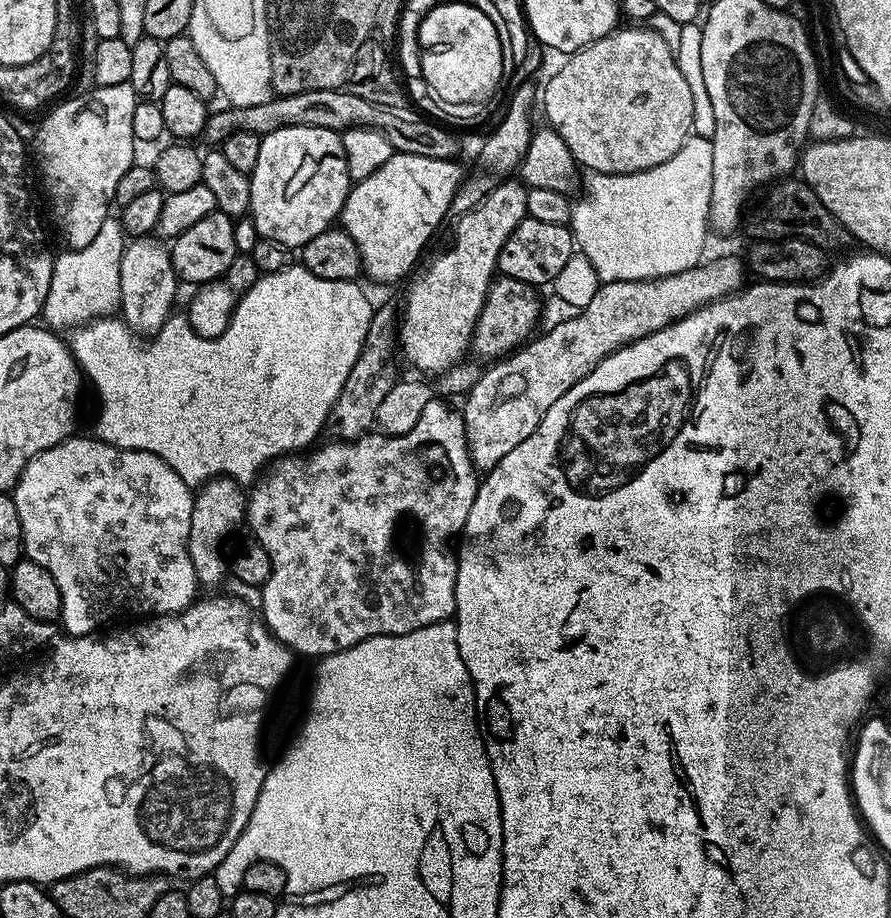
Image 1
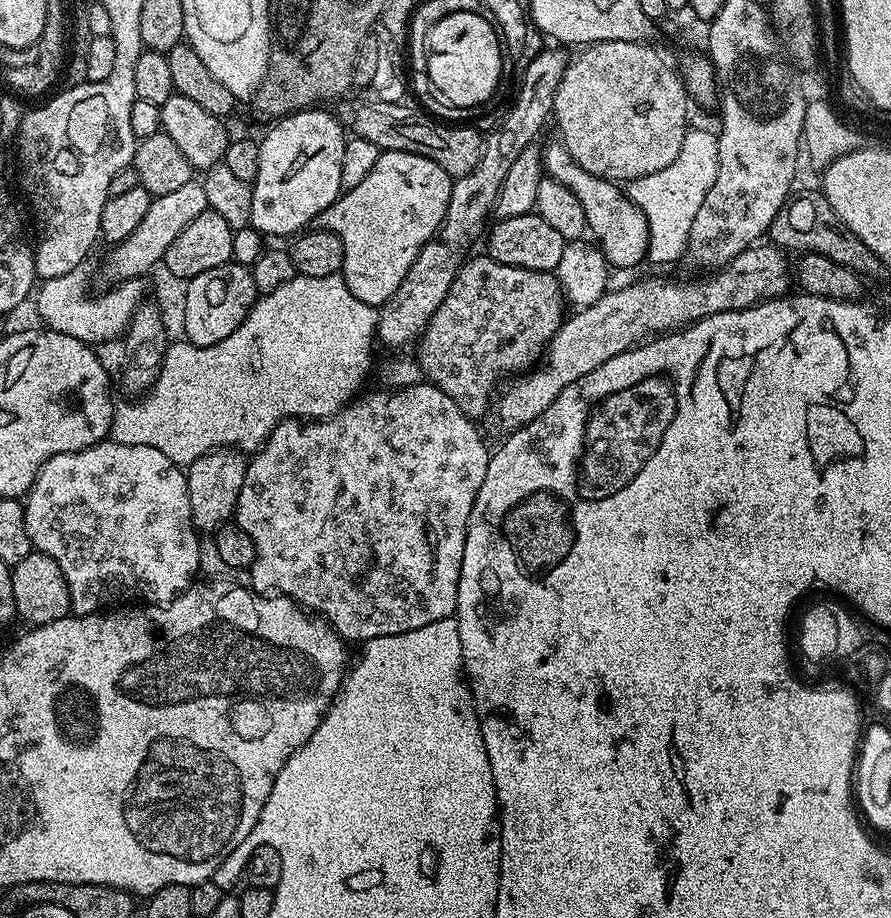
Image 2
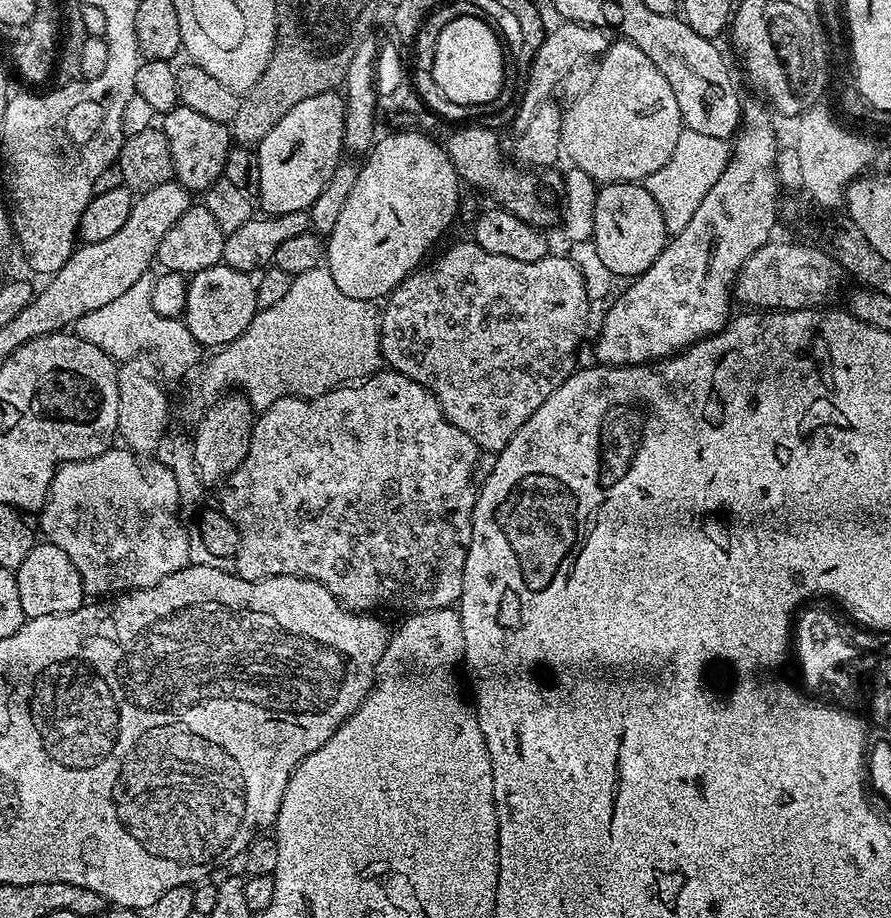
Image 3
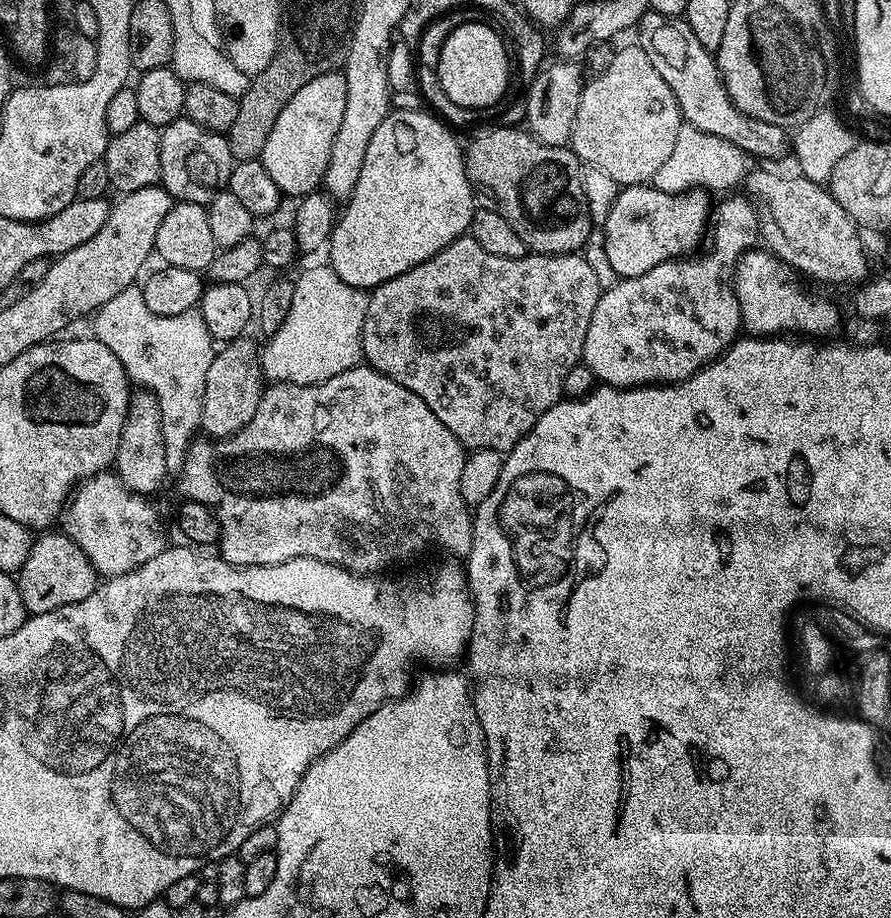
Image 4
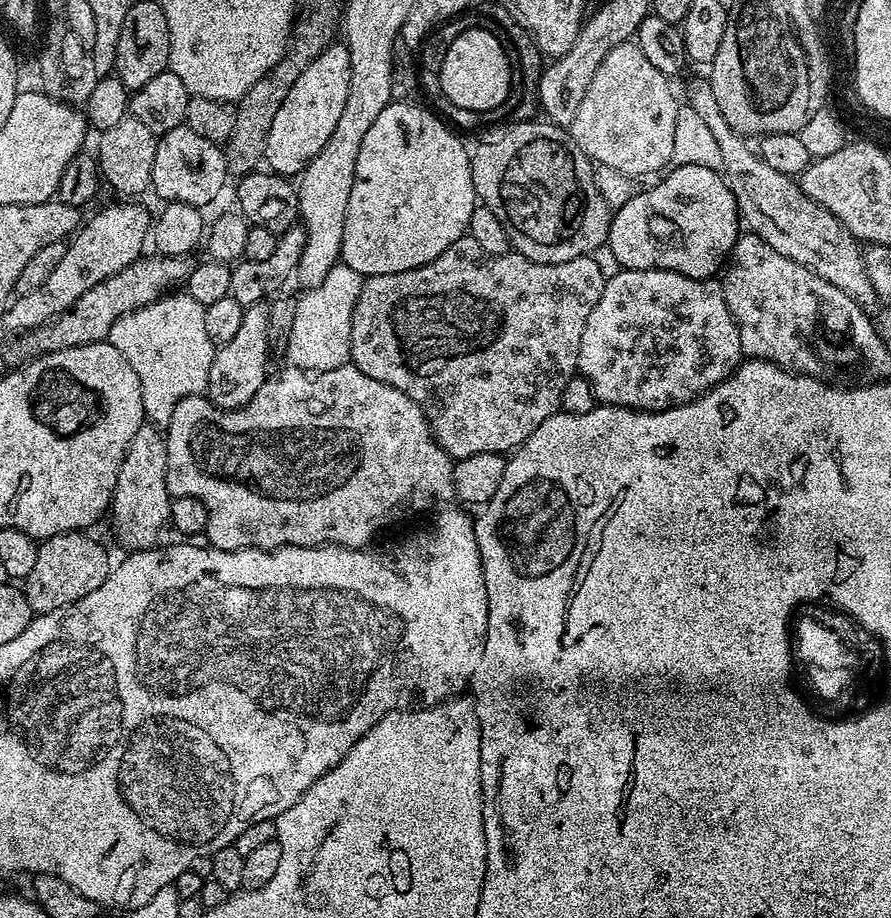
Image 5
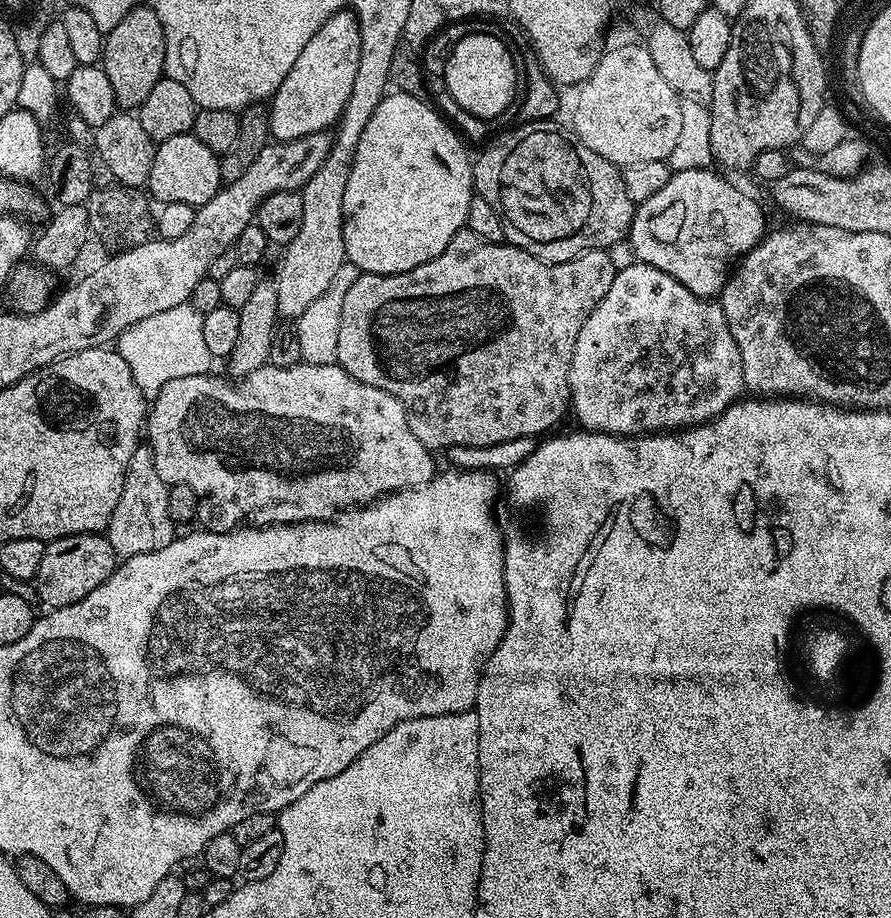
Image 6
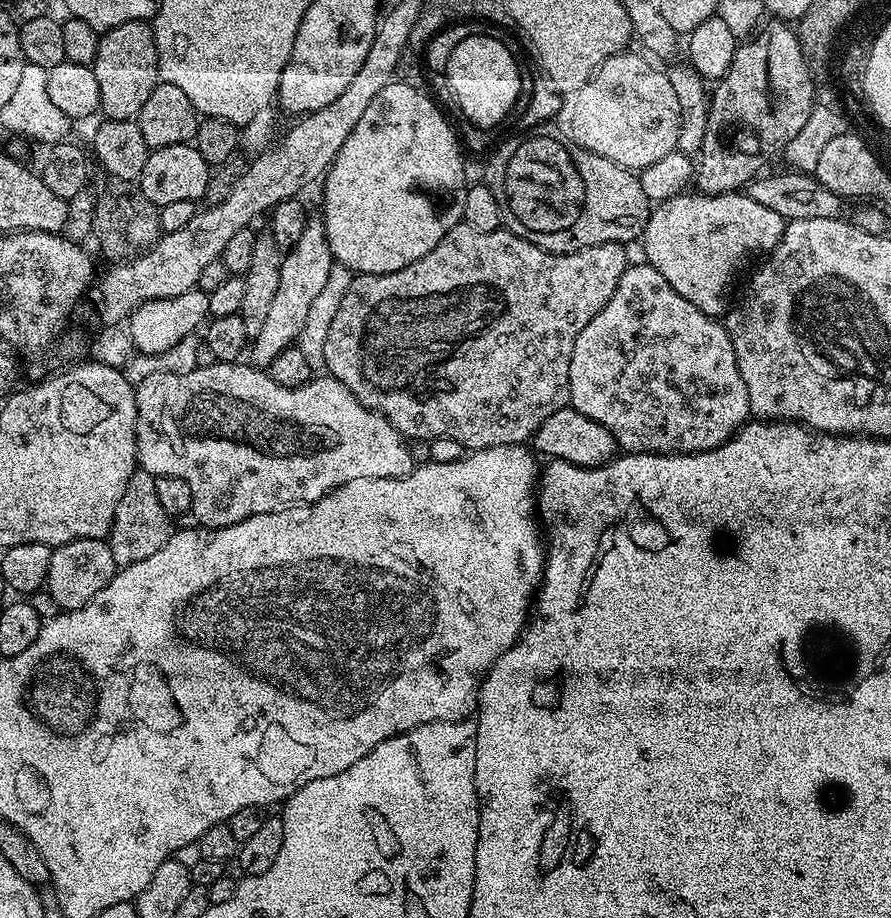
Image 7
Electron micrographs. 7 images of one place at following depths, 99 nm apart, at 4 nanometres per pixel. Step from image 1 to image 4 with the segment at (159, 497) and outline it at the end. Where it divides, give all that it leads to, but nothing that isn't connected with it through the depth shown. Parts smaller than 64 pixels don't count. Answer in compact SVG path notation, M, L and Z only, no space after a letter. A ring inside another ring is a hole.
M115 471L91 476L73 491L62 516L62 531L90 558L101 577L121 576L164 551L164 524L147 496L131 492Z

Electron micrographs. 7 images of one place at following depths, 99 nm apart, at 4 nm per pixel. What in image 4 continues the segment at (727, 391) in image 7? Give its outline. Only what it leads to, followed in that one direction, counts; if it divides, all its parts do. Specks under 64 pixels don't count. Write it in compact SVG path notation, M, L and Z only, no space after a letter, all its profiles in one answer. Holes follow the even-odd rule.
M736 194L725 195L723 197L725 200L717 208L715 205L715 215L717 212L720 217L717 220L715 217L714 223L711 225L710 240L712 236L712 245L708 249L705 247L699 254L692 254L687 258L662 262L658 266L654 266L654 270L646 270L646 274L617 279L615 281L617 284L613 288L605 287L601 291L600 297L598 298L598 306L594 306L594 314L590 318L590 326L586 330L586 342L584 343L584 355L582 357L583 367L588 367L600 379L597 381L601 385L609 388L643 388L646 384L676 384L679 380L690 378L695 372L706 367L706 365L713 364L741 335L740 307L738 306L738 298L736 297L736 287L732 285L732 278L736 271L736 264L740 261L740 255L743 252L753 251L761 239L761 234L760 219L756 213L756 207L752 205L752 201L744 194L739 194L740 196L732 195Z

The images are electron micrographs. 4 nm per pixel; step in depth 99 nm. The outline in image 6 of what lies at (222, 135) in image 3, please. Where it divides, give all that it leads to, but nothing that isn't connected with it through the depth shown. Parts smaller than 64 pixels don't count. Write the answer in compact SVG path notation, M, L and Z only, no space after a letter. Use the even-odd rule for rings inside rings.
M178 134L178 138L166 138L156 144L154 166L150 166L150 178L146 185L153 201L160 204L186 202L197 209L210 202L221 187L220 156L212 152L210 146L202 146L196 136Z

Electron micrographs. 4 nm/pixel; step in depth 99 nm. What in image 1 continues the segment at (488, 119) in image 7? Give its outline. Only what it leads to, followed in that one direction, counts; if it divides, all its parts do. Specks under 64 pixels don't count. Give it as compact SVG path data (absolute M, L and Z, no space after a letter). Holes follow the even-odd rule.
M452 4L452 8L434 6L434 10L422 18L418 42L419 75L424 76L439 102L480 104L492 98L492 84L496 84L496 76L500 76L502 46L496 44L493 24L488 24L480 12L460 8L460 4Z

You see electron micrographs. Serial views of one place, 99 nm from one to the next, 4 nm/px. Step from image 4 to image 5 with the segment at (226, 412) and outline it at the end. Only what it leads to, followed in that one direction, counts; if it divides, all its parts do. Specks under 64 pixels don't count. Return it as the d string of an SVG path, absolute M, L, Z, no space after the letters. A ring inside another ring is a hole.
M268 304L247 305L239 329L230 342L219 345L211 363L206 395L220 408L241 408L258 394L270 375L270 314Z

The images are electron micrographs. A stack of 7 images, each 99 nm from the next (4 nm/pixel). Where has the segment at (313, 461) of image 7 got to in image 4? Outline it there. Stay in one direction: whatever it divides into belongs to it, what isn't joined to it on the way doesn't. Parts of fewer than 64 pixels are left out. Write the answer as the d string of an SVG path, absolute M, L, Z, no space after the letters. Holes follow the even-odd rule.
M357 366L346 370L342 374L334 374L334 378L330 378L325 384L277 384L265 387L264 393L260 396L258 402L258 410L254 410L254 418L250 418L250 422L238 434L227 436L225 440L214 440L211 438L196 438L188 447L185 454L185 465L182 466L178 481L180 481L181 497L189 500L197 500L202 502L206 507L212 509L218 518L218 526L220 527L220 539L218 541L218 555L220 559L225 560L228 564L233 564L239 568L253 568L254 566L274 566L282 562L290 562L294 558L314 558L315 560L324 560L327 564L338 564L346 569L347 572L357 574L380 574L385 570L383 568L392 568L395 564L400 564L403 560L408 560L411 556L420 556L427 548L445 548L448 552L460 556L456 558L467 557L469 550L472 548L472 517L468 505L462 498L461 481L462 466L466 457L466 449L464 445L458 442L458 438L454 438L454 434L450 434L450 430L446 430L446 426L442 426L442 418L438 418L438 414L434 414L434 410L430 410L430 406L426 406L426 402L422 402L422 398L418 398L418 394L414 394L410 390L406 390L406 386L398 386L398 382L394 382L390 378L386 378L386 374L382 374L378 370L367 366Z

